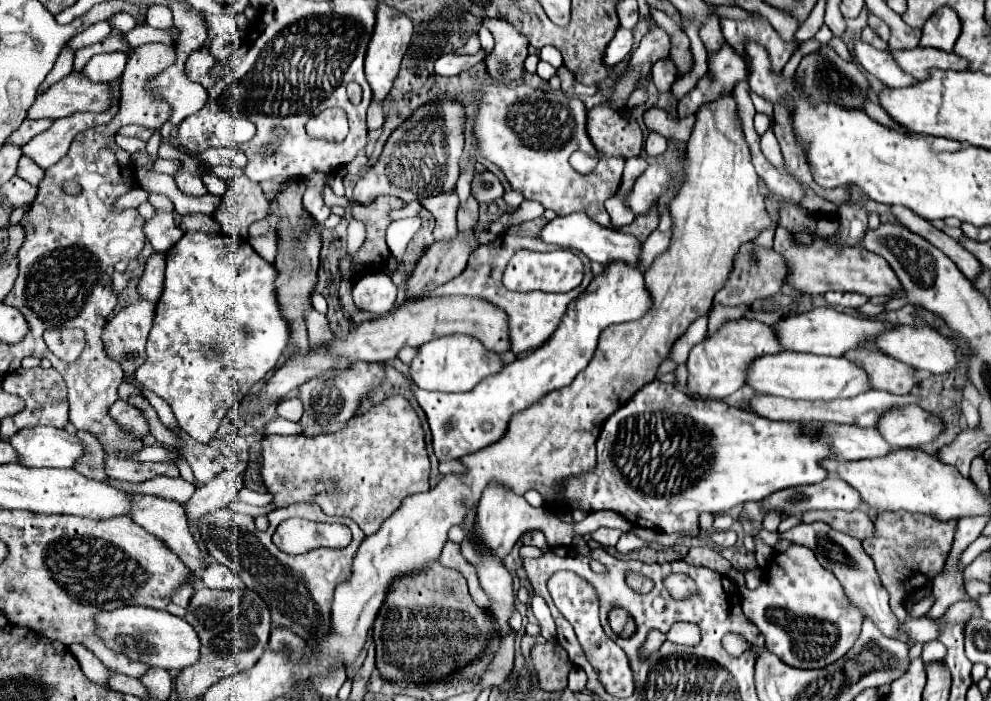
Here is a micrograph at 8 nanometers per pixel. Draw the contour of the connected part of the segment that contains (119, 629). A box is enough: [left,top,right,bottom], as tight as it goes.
[97,607,201,671]

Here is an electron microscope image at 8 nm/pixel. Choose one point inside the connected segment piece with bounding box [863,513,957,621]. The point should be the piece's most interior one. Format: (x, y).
(908, 550)

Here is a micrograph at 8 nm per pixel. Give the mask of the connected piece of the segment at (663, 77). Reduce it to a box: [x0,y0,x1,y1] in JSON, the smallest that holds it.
[651,57,678,91]

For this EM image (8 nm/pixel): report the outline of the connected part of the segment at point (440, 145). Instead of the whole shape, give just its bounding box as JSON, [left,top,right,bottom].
[353,99,463,205]

